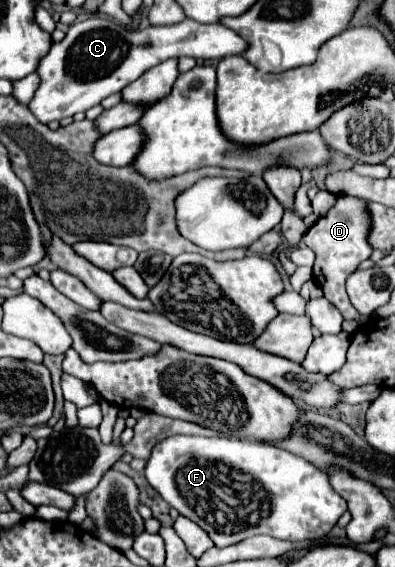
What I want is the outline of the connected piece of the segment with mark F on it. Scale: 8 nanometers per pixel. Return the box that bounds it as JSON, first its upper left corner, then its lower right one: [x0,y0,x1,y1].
[144,437,346,547]

